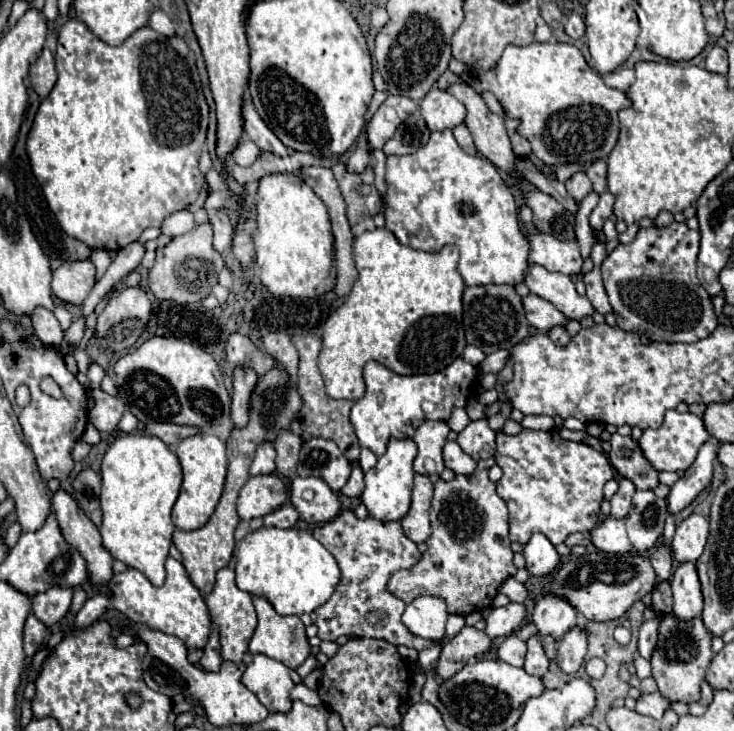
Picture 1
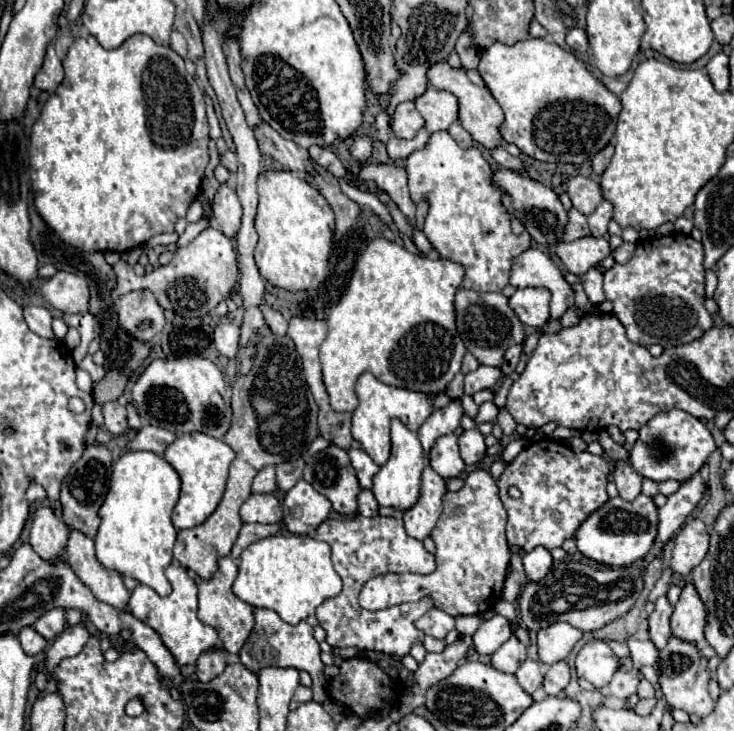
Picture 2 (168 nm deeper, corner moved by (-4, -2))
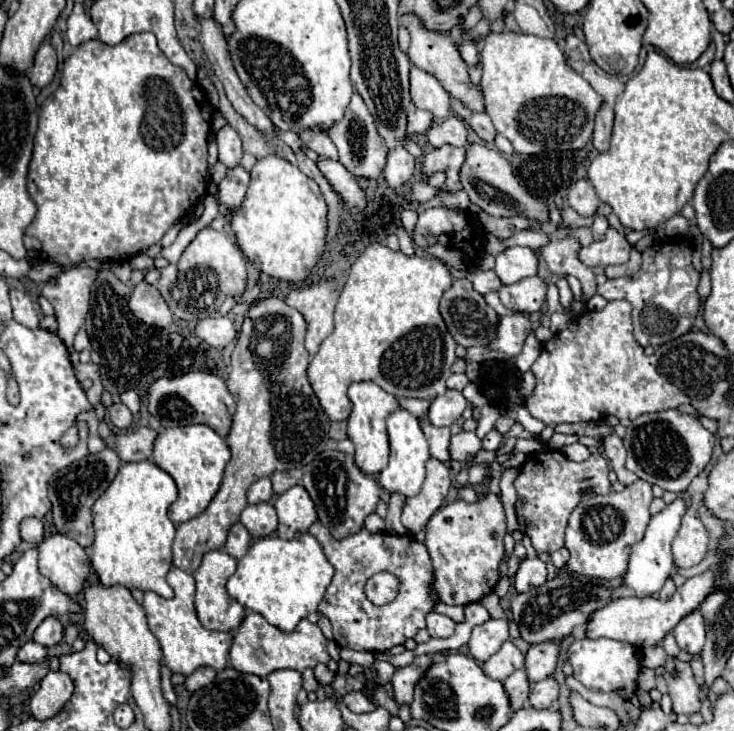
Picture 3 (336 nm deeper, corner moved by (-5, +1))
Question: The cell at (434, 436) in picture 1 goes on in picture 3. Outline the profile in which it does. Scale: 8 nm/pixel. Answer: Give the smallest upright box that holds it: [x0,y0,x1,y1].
[429,390,467,426]

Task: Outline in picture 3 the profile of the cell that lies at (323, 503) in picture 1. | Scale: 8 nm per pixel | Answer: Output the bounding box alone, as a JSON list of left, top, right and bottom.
[273,486,317,540]

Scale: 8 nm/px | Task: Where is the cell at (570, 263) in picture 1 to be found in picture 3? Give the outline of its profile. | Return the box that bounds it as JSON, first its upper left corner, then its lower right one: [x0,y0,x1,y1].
[579,228,633,268]

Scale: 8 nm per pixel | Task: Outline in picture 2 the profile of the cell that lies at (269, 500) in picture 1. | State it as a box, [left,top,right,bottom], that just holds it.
[240,493,282,523]

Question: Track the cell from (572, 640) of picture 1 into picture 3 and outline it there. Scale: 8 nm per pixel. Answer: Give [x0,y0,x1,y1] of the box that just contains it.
[529,676,559,710]

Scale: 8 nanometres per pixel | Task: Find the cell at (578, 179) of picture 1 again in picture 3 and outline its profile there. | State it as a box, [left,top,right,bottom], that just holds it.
[569,180,601,216]

